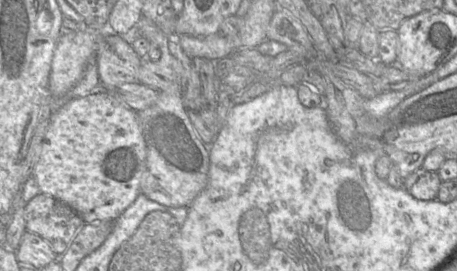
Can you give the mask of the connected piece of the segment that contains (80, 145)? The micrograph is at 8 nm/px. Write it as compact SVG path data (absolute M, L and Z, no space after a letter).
M100 86L88 95L67 102L49 120L41 153L32 176L43 194L48 194L71 207L84 221L115 221L136 199L145 164L145 141L137 112L124 106Z

